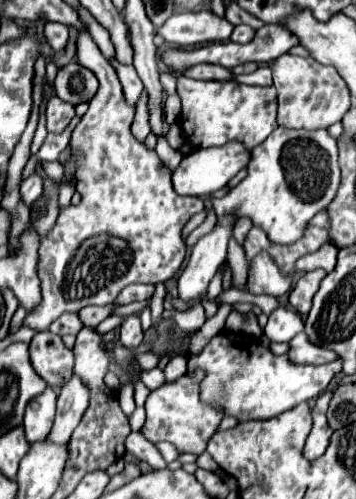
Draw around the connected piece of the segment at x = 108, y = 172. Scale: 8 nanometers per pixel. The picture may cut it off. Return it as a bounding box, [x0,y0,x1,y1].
[23,29,203,331]

